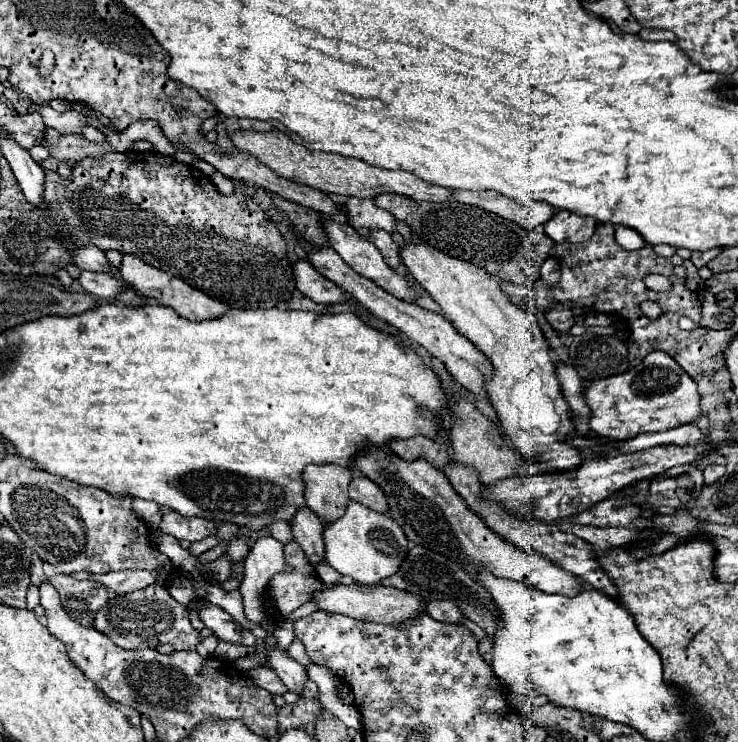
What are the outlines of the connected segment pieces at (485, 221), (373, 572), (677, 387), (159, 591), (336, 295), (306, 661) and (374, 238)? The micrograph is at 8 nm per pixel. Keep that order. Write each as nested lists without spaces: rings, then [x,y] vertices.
[[[379,194],[375,196],[375,206],[387,210],[399,222],[407,224],[421,242],[483,268],[499,282],[537,282],[541,264],[551,256],[553,250],[553,240],[547,234],[521,230],[521,226],[513,226],[513,222],[497,218],[497,214],[489,214],[487,210],[461,202],[413,202],[411,198],[397,194]]]
[[[349,502],[349,510],[345,510],[345,514],[333,522],[333,526],[325,526],[323,532],[323,540],[325,540],[325,558],[327,562],[343,576],[351,576],[357,584],[379,584],[381,580],[393,576],[399,566],[403,564],[407,552],[409,552],[409,540],[405,538],[401,526],[397,526],[397,522],[393,522],[391,516],[381,516],[357,502]]]
[[[651,352],[639,366],[625,374],[595,380],[585,390],[585,400],[591,408],[591,430],[597,436],[619,442],[643,432],[665,432],[695,422],[701,416],[699,398],[695,380],[665,352]]]
[[[151,584],[147,588],[119,594],[111,598],[93,618],[97,632],[105,634],[113,644],[125,650],[137,648],[157,648],[157,644],[171,644],[175,650],[195,650],[201,642],[199,632],[189,622],[189,610],[175,602],[165,586]]]
[[[297,260],[297,264],[295,264],[295,284],[313,302],[335,304],[335,302],[345,300],[345,292],[337,284],[333,284],[331,280],[321,276],[307,260]]]
[[[293,640],[293,644],[287,648],[287,656],[293,658],[293,660],[297,660],[297,662],[301,662],[303,666],[309,666],[311,664],[311,658],[305,654],[305,648],[297,640]]]
[[[371,230],[367,240],[373,242],[373,244],[379,248],[379,252],[383,254],[383,258],[385,258],[385,262],[387,262],[387,266],[389,266],[391,270],[397,270],[397,268],[399,268],[399,264],[401,264],[399,246],[395,244],[395,240],[393,240],[391,234],[387,234],[387,232],[383,232],[383,230]]]

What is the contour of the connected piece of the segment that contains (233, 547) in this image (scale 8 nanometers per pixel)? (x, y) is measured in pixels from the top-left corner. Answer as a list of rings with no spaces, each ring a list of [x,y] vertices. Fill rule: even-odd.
[[[233,538],[233,540],[229,540],[229,548],[227,548],[227,556],[231,558],[231,562],[235,564],[235,562],[241,562],[241,560],[245,560],[245,556],[249,554],[249,546],[247,546],[247,542],[245,540],[241,540],[241,538]]]

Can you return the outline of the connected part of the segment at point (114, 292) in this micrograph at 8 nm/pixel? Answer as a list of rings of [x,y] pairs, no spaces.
[[[81,272],[79,282],[85,292],[101,298],[117,298],[125,290],[123,282],[107,272]]]

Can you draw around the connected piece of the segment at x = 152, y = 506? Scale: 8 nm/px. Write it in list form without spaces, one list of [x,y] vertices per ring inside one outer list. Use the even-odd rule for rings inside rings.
[[[131,498],[131,502],[133,502],[135,514],[139,518],[143,518],[143,520],[147,520],[149,516],[153,516],[153,514],[159,512],[159,506],[155,502],[145,502],[145,500],[139,500],[139,498]]]

